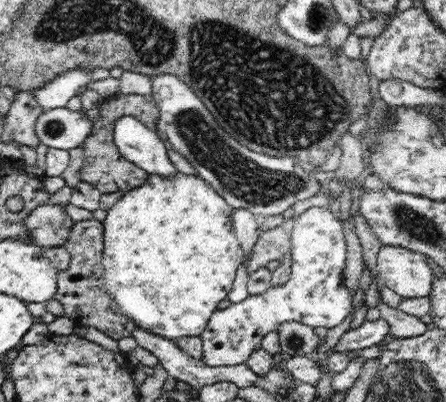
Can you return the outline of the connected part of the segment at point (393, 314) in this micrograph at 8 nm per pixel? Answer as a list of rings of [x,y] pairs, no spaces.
[[[380,295],[377,301],[377,308],[380,310],[380,316],[388,322],[390,334],[395,338],[413,338],[422,336],[428,330],[427,324],[420,321],[420,317],[415,317],[400,309],[393,309],[385,303],[382,303]]]

